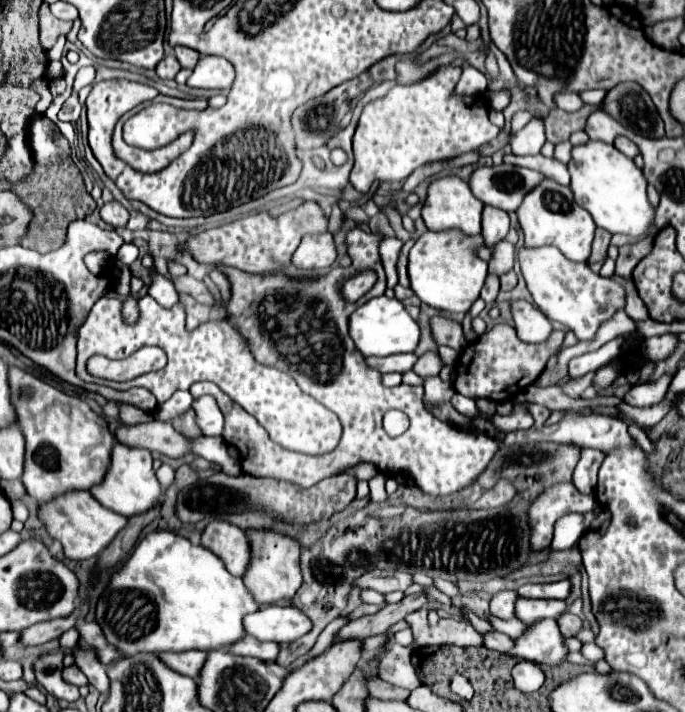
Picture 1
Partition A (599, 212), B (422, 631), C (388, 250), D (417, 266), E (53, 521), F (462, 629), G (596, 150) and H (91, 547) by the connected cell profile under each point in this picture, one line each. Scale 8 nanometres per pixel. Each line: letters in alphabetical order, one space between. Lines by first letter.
A G
B F
C
D
E H

